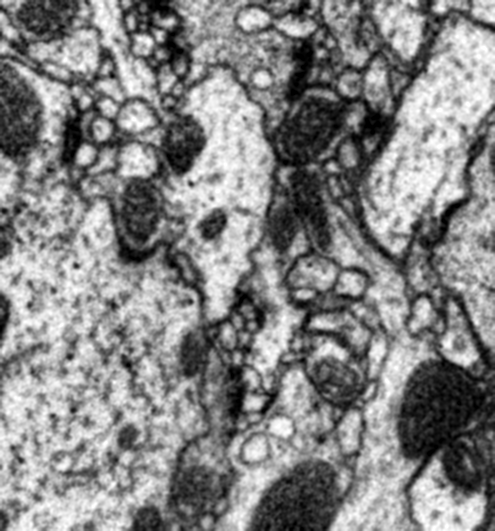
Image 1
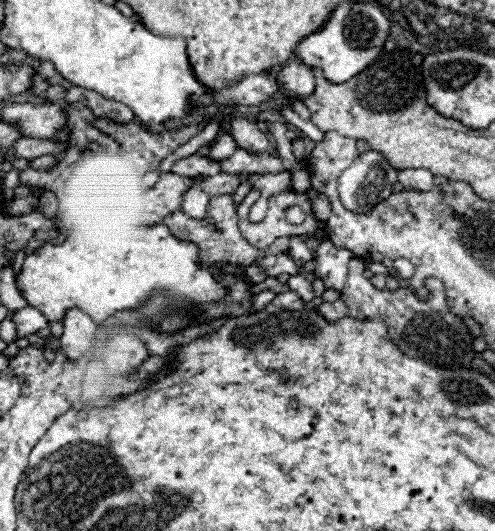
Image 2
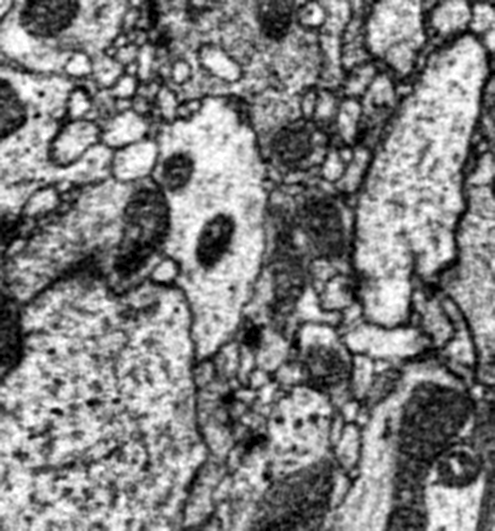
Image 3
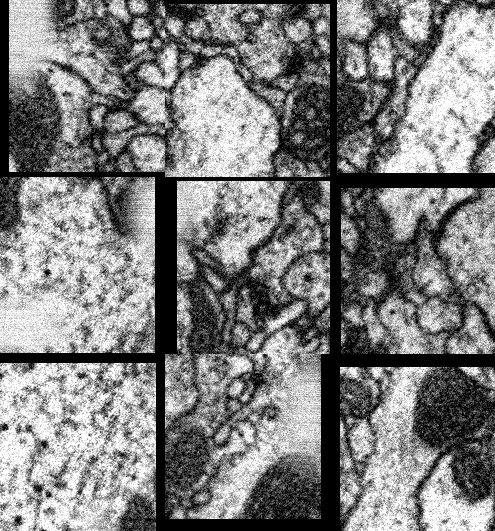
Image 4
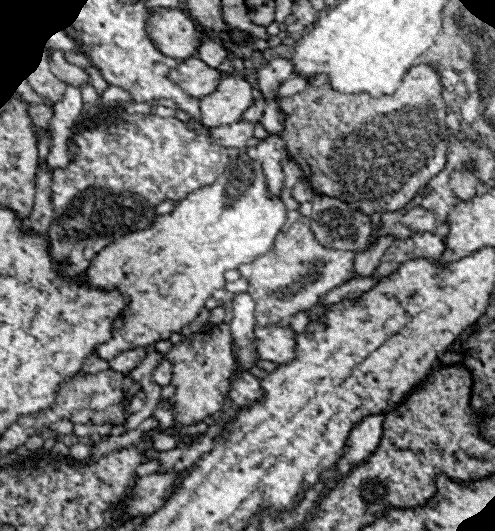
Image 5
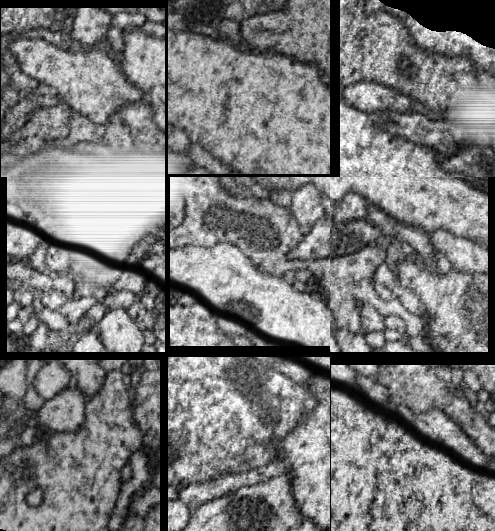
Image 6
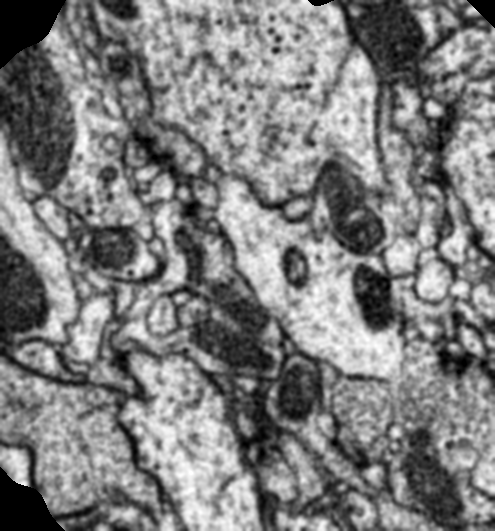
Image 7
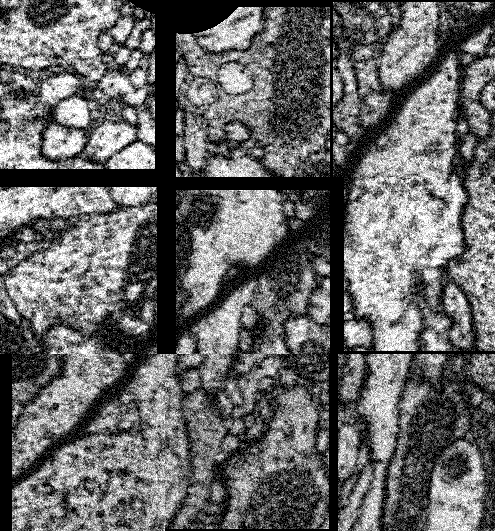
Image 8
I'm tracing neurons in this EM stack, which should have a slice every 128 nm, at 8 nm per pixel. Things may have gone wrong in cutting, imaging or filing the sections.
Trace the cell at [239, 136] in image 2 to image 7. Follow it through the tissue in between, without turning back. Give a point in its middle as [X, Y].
[161, 321]

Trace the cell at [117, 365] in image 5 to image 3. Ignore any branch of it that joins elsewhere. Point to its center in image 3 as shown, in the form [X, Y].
[227, 362]

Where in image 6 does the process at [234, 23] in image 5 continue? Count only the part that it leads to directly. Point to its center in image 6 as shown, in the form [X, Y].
[38, 339]

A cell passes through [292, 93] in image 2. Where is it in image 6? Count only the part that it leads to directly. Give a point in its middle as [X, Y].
[352, 206]

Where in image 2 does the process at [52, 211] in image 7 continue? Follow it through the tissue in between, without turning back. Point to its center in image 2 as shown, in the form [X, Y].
[422, 179]

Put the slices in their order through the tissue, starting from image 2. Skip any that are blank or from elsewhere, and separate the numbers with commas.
2, 4, 1, 7, 3, 8, 6, 5

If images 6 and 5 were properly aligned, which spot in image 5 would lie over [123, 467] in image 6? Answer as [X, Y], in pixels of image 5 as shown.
[110, 71]

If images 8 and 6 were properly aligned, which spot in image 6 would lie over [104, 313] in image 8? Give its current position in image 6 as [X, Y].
[232, 403]

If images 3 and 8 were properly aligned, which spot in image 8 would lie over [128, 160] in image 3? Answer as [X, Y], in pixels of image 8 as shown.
[128, 163]

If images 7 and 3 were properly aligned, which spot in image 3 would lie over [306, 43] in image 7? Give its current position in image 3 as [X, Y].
[48, 380]

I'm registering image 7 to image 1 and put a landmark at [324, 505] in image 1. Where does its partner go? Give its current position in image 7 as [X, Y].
[23, 152]

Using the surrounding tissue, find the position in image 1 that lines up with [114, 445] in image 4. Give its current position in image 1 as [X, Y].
[123, 437]

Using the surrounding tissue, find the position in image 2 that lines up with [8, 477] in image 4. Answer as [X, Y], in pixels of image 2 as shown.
[427, 515]

